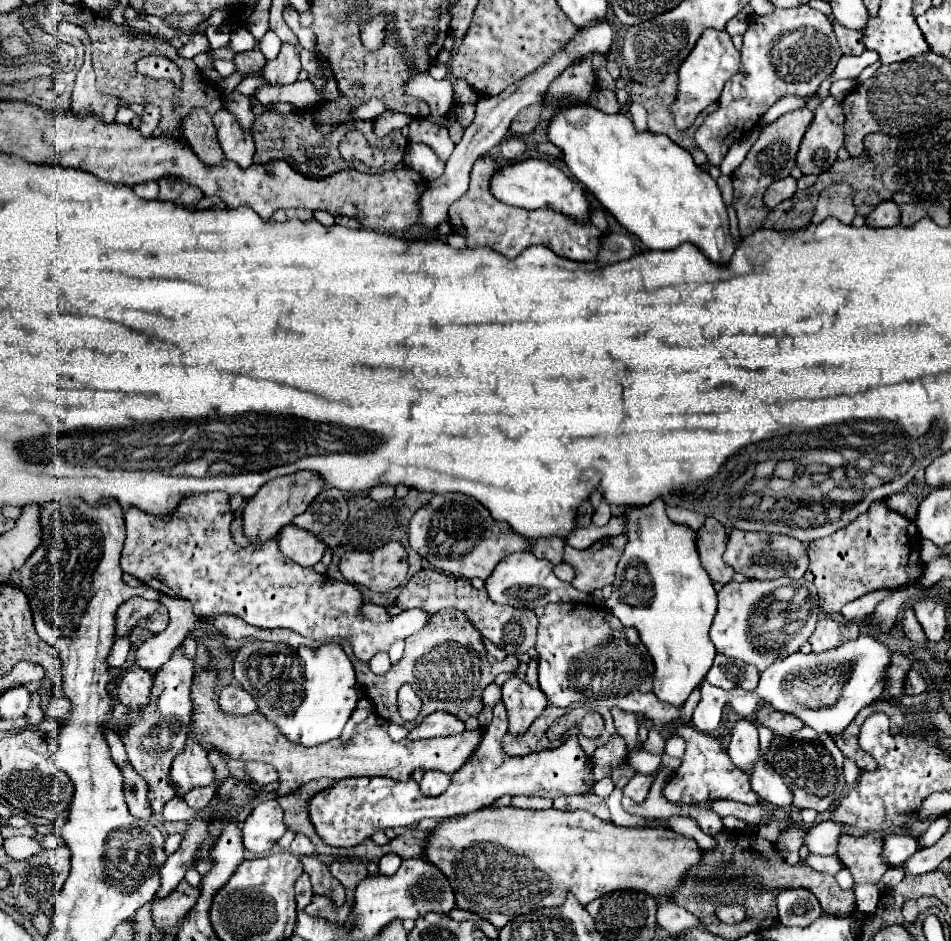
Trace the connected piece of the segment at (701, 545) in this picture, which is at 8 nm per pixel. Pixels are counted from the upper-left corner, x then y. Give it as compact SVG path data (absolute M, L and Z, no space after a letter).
M705 518L705 524L697 530L697 552L701 558L703 568L707 570L709 578L719 584L727 584L735 570L723 562L723 552L727 544L727 530L713 518Z

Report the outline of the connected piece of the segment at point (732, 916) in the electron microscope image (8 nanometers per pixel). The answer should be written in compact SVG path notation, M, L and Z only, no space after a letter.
M721 906L717 910L717 916L719 916L719 920L723 920L727 924L737 924L745 918L745 908L743 906Z

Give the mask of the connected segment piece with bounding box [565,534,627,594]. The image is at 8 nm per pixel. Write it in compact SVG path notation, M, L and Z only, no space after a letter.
M621 534L615 538L603 538L587 550L565 546L565 562L575 568L575 580L571 584L587 594L611 584L625 544L627 536Z

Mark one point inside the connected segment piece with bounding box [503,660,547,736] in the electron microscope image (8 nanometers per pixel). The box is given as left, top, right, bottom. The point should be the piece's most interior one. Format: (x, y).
(524, 701)

